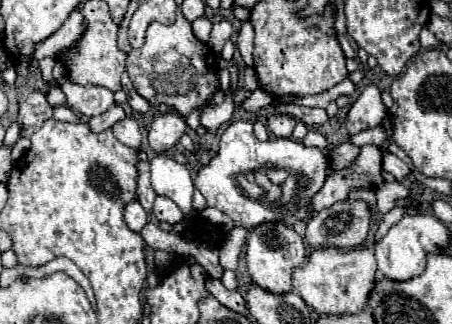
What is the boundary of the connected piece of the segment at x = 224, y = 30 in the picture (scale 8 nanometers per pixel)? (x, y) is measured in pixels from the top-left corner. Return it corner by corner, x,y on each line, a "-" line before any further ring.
223,19
220,20
220,22
216,22
216,24
212,26
212,38
208,40
208,46
218,54
218,52
222,50
224,42
230,38
230,34
233,32
234,28
228,20

